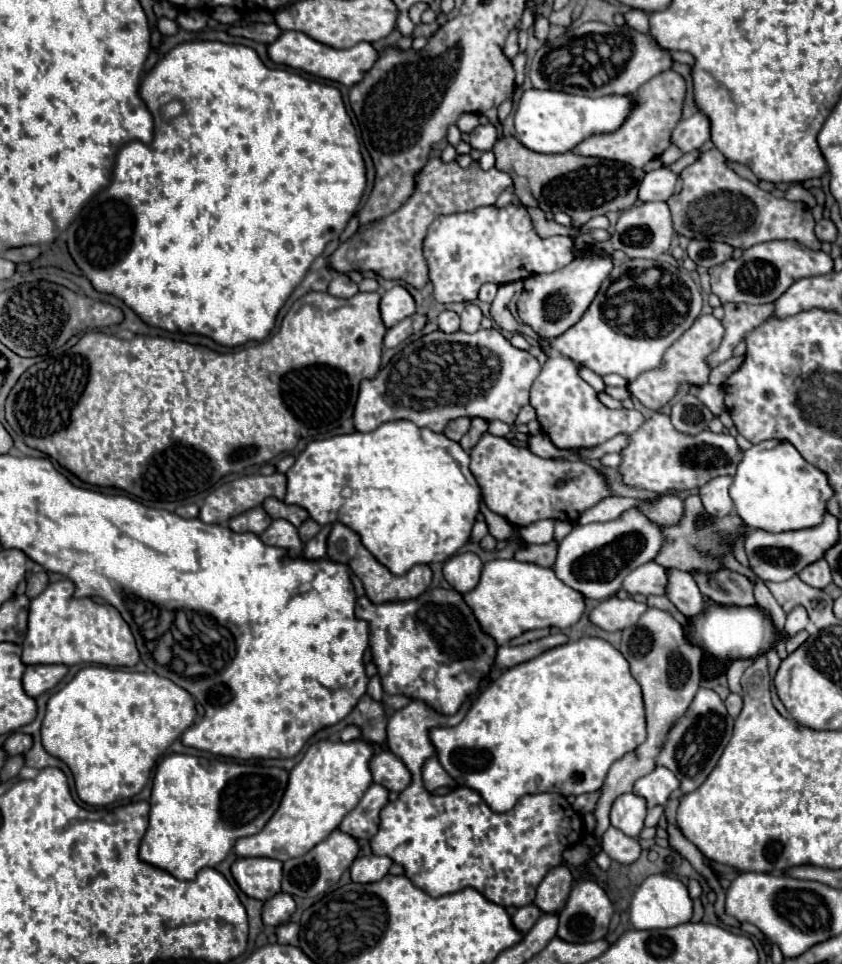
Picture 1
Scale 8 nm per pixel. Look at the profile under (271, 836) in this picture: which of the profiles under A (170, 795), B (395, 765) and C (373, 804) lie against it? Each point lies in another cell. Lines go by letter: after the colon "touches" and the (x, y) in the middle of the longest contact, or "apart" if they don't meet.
A: touches (268, 819)
B: touches (369, 768)
C: touches (355, 806)

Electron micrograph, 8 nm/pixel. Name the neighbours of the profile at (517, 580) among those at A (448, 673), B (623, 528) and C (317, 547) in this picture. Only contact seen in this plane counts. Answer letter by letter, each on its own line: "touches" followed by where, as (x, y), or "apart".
A: touches (478, 621)
B: touches (566, 584)
C: apart

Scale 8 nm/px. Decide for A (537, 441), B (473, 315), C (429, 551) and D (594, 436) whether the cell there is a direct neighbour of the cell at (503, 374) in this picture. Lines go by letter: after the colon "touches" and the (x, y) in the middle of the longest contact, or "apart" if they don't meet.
A: apart
B: touches (469, 332)
C: touches (399, 420)
D: touches (532, 384)

